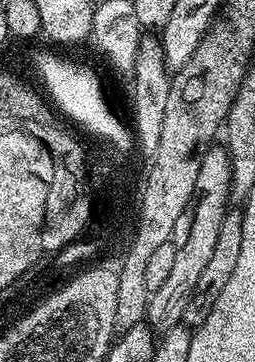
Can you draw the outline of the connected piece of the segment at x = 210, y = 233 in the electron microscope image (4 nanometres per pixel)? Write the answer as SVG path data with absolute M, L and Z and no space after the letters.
M212 146L203 153L201 158L201 171L197 173L197 186L195 187L194 204L189 212L191 225L187 228L187 237L175 250L173 267L169 278L164 284L152 292L151 300L147 303L146 323L151 325L151 331L162 334L171 328L180 327L183 315L191 305L191 296L195 293L197 278L205 270L210 255L213 254L213 245L217 242L217 230L221 230L223 217L229 211L231 197L231 163L226 147Z

